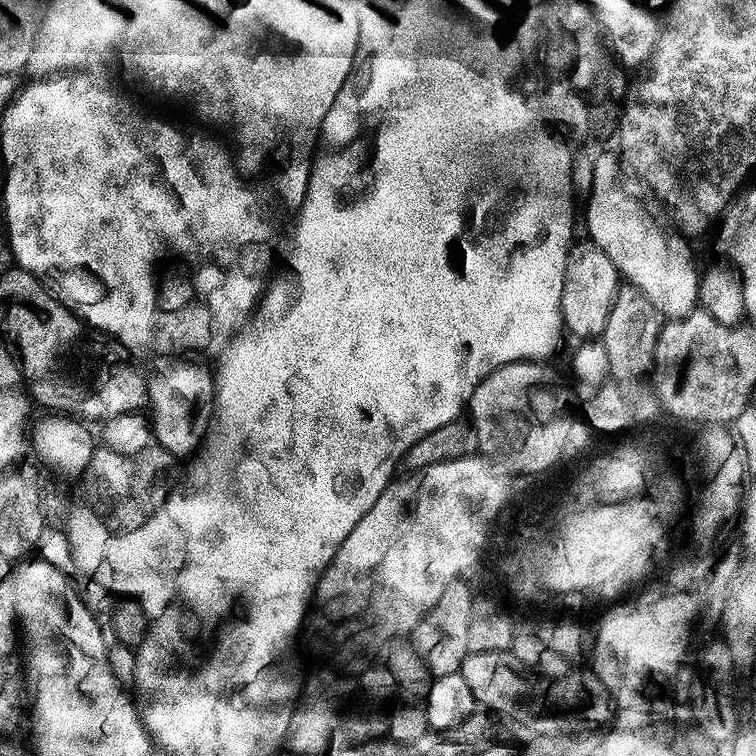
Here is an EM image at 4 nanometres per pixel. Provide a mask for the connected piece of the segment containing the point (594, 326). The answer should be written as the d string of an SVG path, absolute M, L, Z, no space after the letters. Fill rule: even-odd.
M591 242L573 243L568 250L566 274L562 282L562 318L564 328L580 340L591 340L601 335L612 316L612 302L616 297L618 273L614 262L606 258L601 248Z

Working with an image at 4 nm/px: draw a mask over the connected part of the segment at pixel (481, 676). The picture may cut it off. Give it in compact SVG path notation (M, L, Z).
M469 652L459 668L462 682L470 686L470 694L474 694L476 703L481 709L489 713L497 712L500 716L509 716L514 723L521 724L528 734L538 736L580 734L589 726L603 725L600 723L607 716L609 719L609 697L600 680L591 671L572 670L567 676L547 681L511 663L496 664L496 660L498 656L494 652Z

